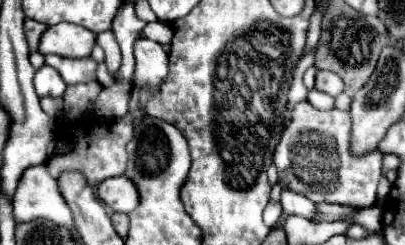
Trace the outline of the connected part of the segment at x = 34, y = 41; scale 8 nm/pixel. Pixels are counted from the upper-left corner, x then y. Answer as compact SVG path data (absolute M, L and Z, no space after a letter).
M29 18L25 20L25 36L27 36L27 42L29 42L29 50L31 52L37 52L39 38L47 30L47 27L45 24L37 24L35 20L29 20Z

